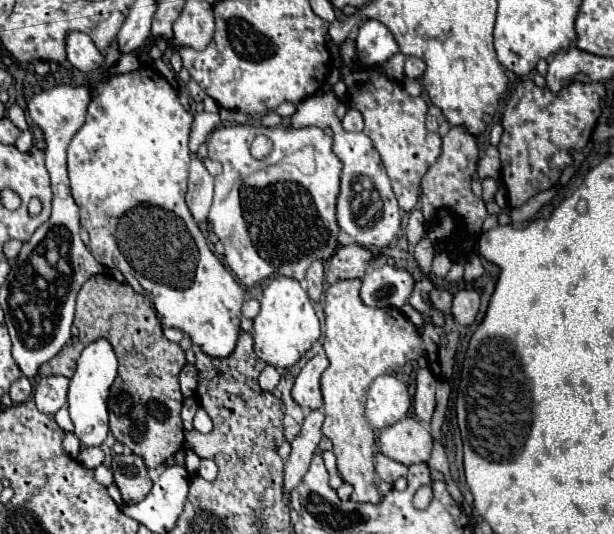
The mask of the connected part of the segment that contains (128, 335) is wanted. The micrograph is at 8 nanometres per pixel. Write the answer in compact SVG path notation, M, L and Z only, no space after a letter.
M107 275L91 277L77 295L75 327L79 329L79 343L65 345L49 363L41 365L41 375L65 375L75 373L75 363L85 345L97 337L105 337L119 359L119 375L109 395L109 427L119 443L139 455L149 469L157 469L161 463L173 457L173 453L185 441L185 429L181 421L183 393L179 389L179 371L185 365L185 353L177 343L171 343L163 335L163 327L155 315L149 297L123 285Z

